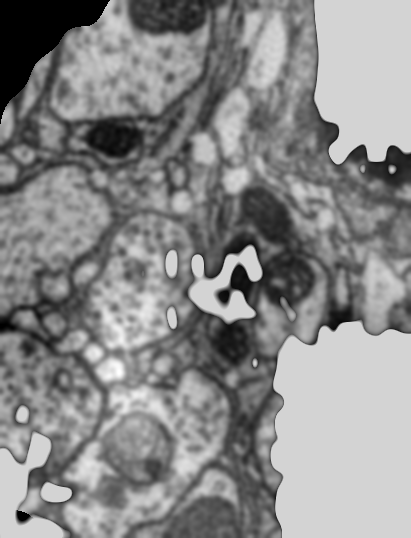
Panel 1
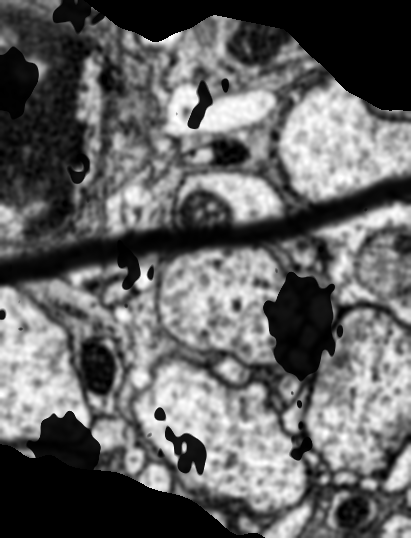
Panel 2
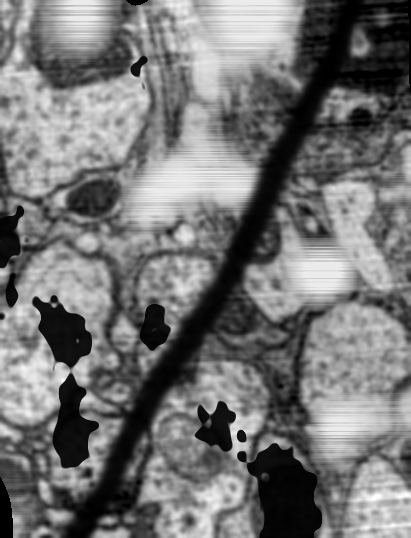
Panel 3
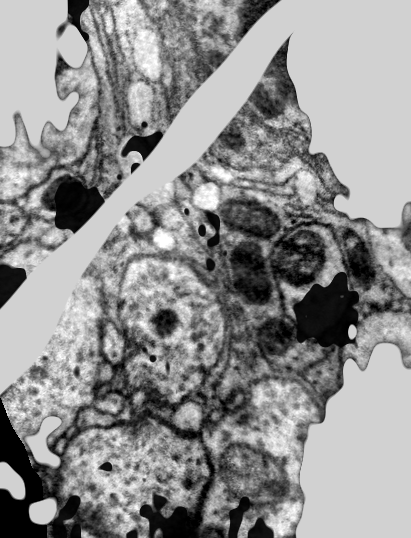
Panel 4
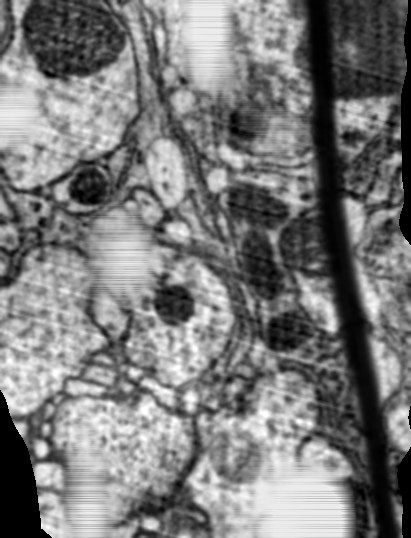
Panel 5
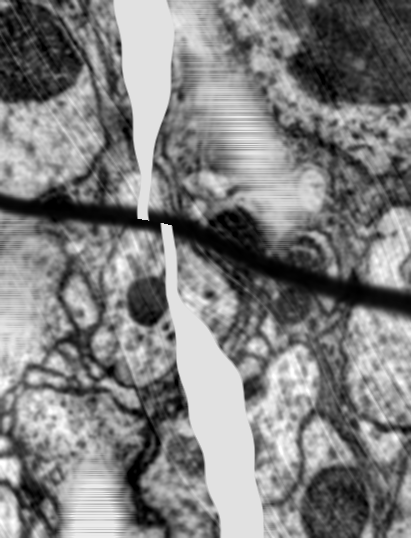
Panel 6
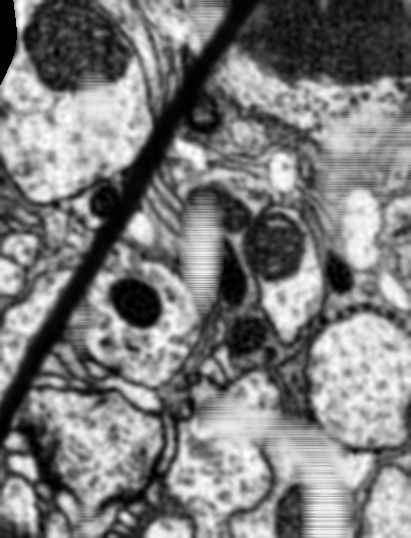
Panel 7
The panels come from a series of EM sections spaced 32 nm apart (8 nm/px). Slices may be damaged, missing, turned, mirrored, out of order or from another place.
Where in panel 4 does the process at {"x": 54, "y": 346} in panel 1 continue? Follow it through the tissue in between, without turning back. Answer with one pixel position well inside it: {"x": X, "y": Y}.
{"x": 137, "y": 402}

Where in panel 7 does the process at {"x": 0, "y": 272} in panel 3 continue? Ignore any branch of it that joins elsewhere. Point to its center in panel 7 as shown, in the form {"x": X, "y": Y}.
{"x": 6, "y": 277}

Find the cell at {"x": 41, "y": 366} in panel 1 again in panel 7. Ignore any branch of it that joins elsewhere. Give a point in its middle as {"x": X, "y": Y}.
{"x": 96, "y": 445}

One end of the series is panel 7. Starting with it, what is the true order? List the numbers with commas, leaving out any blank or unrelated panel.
7, 6, 5, 4, 3, 2, 1

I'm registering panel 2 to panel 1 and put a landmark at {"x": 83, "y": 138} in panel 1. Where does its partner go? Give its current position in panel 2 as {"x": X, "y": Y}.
{"x": 103, "y": 401}

